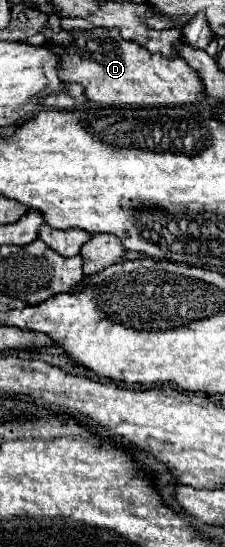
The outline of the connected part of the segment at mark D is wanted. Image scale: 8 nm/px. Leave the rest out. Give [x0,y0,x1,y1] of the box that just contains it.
[39,18,203,106]

